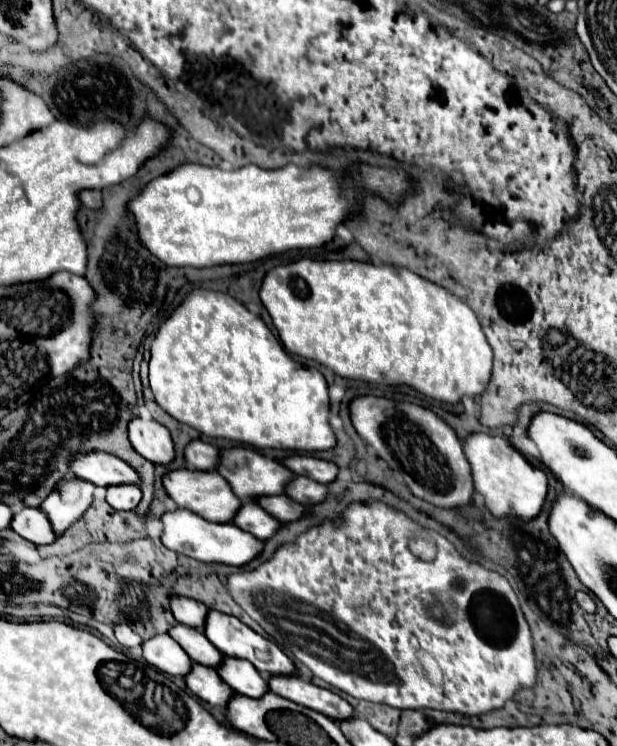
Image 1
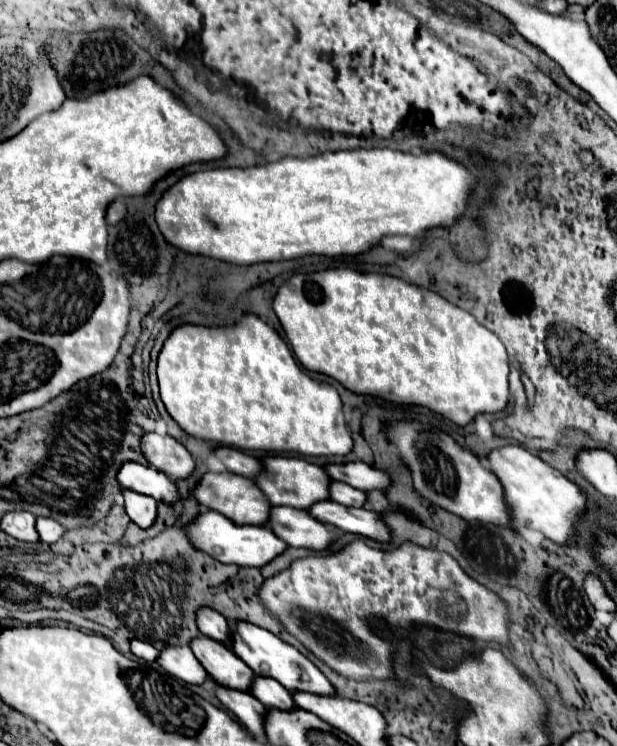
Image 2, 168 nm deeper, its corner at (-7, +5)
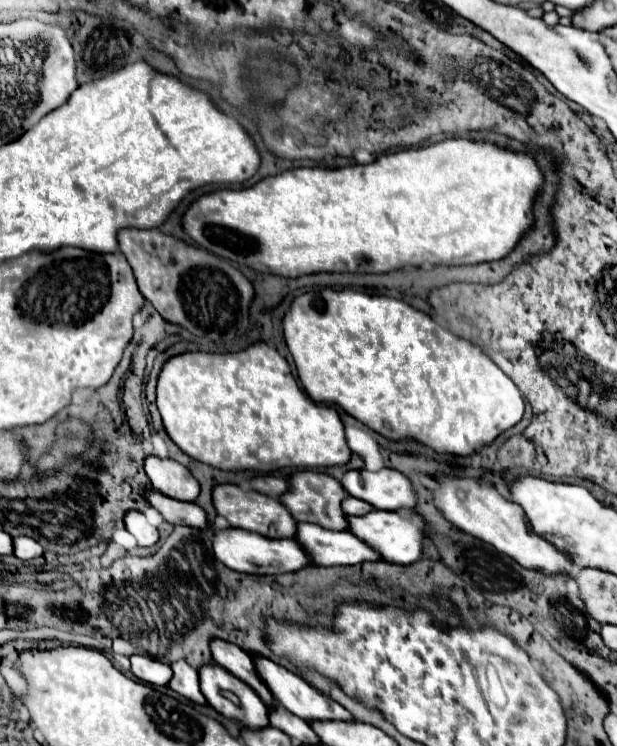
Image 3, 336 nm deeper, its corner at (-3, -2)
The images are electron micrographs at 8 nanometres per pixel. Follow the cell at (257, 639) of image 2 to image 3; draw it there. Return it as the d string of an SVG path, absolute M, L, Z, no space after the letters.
M260 655L254 657L254 665L258 669L260 679L268 685L268 689L272 691L272 695L276 697L276 701L284 709L288 709L290 713L294 713L296 717L300 717L300 719L304 719L308 723L312 723L312 721L354 721L354 717L342 705L338 705L336 701L332 701L332 699L324 697L322 693L318 693L314 687L310 687L304 679L300 679L292 671L288 671L288 669L276 665L274 661L270 661L266 657L260 657Z

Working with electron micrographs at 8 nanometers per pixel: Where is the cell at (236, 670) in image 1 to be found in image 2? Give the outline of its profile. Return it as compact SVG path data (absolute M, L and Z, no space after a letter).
M256 676L256 682L252 682L252 694L266 708L270 708L270 706L280 708L280 710L292 710L294 708L292 694L288 690L284 690L284 686L280 686L280 682L276 682L274 678Z

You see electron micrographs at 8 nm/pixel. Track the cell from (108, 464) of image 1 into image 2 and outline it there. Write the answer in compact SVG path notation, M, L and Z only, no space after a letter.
M124 462L124 466L116 474L116 480L122 488L152 496L156 502L172 504L180 498L176 486L162 472L138 462Z

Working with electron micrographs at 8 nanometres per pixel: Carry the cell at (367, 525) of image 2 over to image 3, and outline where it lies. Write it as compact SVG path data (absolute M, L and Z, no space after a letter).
M374 509L372 513L364 517L348 517L350 531L360 537L362 541L370 543L374 549L380 551L380 555L388 563L398 563L398 565L410 565L422 559L422 537L428 531L428 523L424 517L416 511L410 511L408 517L402 517L396 511L378 511Z

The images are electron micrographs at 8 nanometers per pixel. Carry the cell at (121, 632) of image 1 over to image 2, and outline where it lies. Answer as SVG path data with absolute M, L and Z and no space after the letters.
M132 638L130 644L132 644L132 652L134 652L138 658L148 660L148 662L152 662L152 660L158 658L158 650L156 650L154 646L150 646L148 642L140 642L140 640Z

